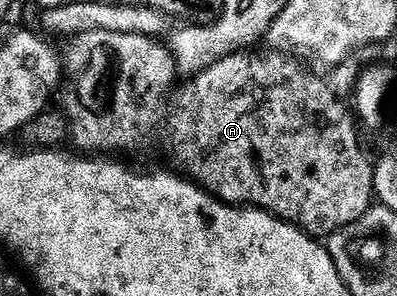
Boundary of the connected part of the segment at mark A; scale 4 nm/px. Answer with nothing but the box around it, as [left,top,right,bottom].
[62,29,374,237]

